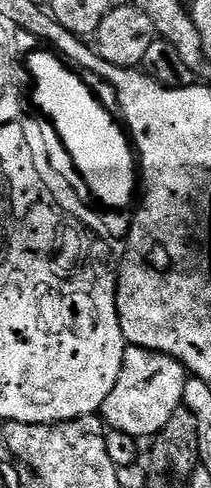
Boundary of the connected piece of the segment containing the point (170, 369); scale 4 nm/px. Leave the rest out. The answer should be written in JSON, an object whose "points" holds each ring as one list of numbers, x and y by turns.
{"points":[[127,345,124,352,124,364,120,368,120,380,116,380,116,388,112,388,112,392,108,392,108,400,104,400,101,413,104,415,105,421,113,424,120,432,128,432,128,436,139,440,145,440,146,437,149,439,161,432,172,412,175,412,178,406,182,405,184,384,187,377,188,371,182,367,180,360,176,360,164,352]]}

